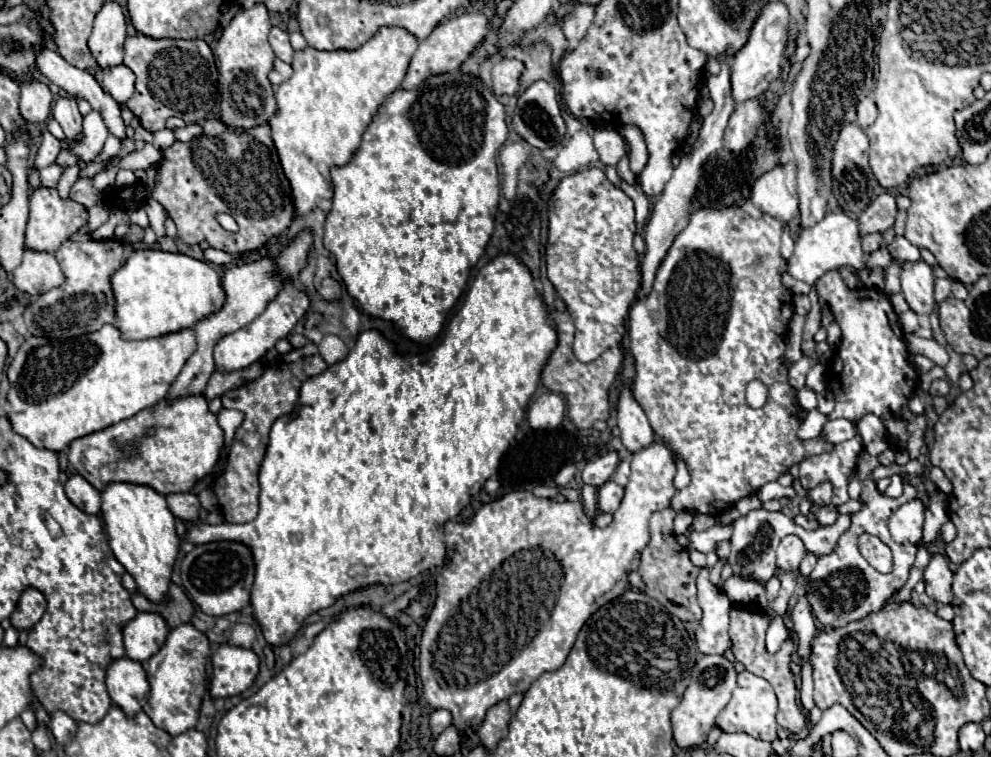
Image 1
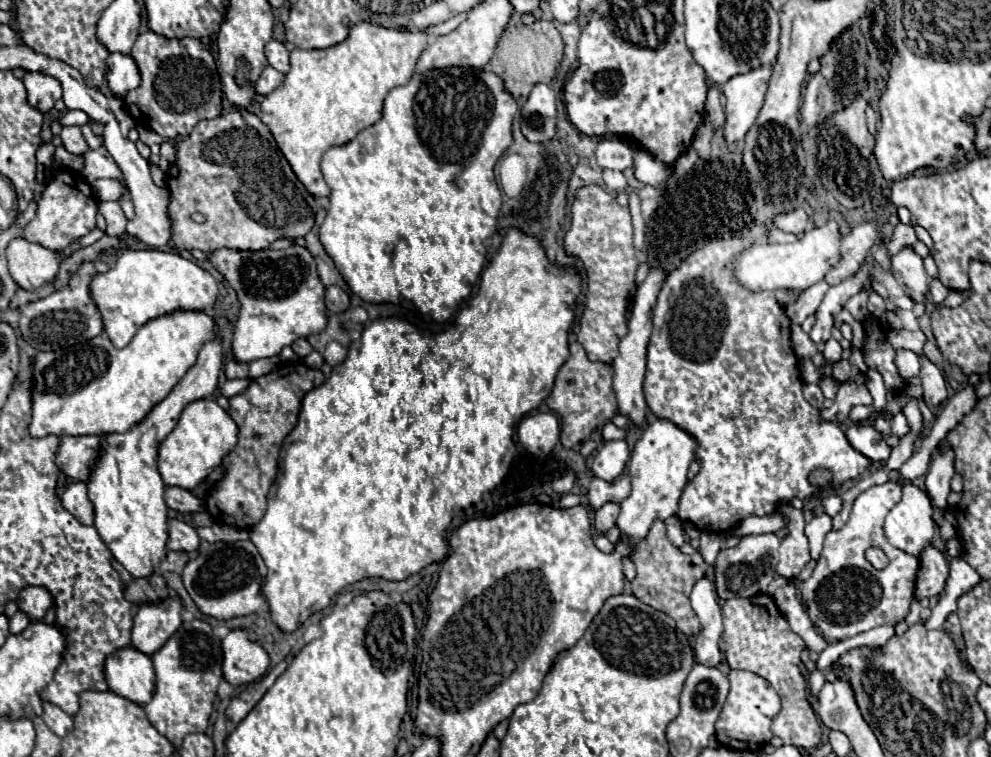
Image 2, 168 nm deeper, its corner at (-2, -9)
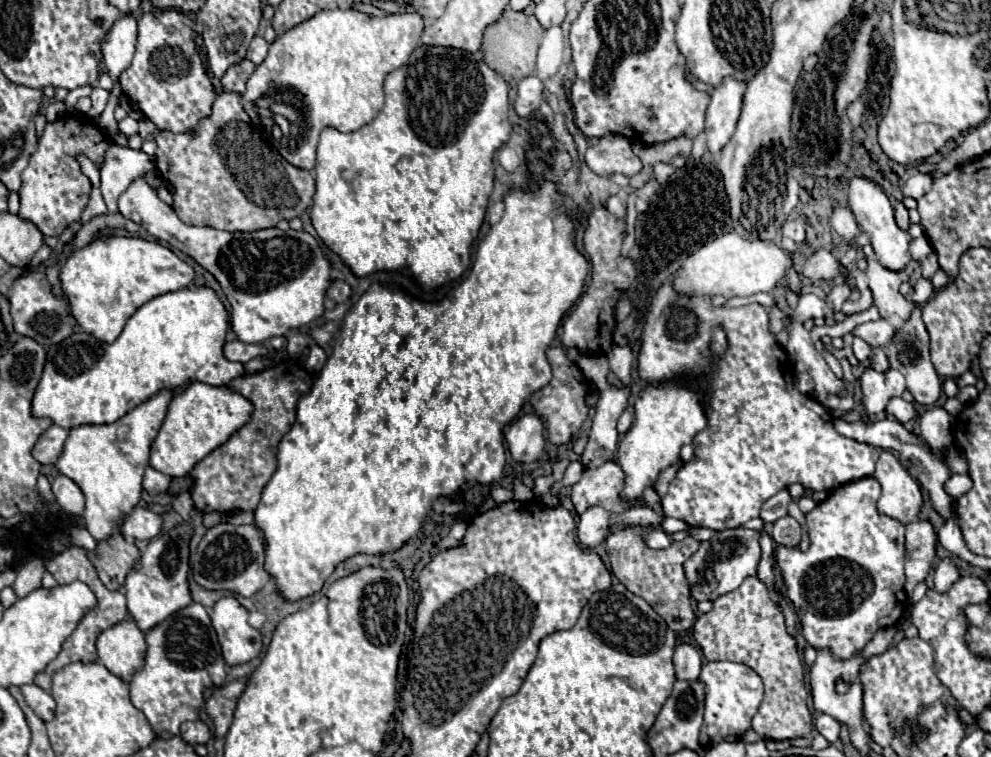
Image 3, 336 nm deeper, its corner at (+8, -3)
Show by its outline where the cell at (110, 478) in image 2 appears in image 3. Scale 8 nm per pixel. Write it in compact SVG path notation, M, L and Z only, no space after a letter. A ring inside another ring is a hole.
M166 390L142 402L112 424L80 424L68 430L62 454L54 466L60 474L72 478L82 488L86 496L82 518L86 520L88 532L96 540L114 534L114 520L118 520L122 512L130 512L130 508L138 506L142 498L142 472L148 466L150 446L164 422L170 398L172 392Z

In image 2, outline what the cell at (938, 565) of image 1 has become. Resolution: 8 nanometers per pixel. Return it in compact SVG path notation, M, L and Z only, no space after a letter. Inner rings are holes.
M928 546L928 550L924 550L924 554L920 556L920 568L918 568L916 592L914 592L916 598L940 596L946 588L948 574L950 574L950 566L944 554Z

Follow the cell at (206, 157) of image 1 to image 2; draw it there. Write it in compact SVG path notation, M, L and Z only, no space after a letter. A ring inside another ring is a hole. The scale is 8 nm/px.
M234 110L214 120L198 122L192 134L178 142L178 160L166 172L166 186L170 190L168 210L176 222L172 226L172 242L180 250L202 250L206 256L222 248L258 252L266 250L274 240L306 236L314 226L314 214L318 210L318 202L298 182L268 126L246 110ZM194 212L204 214L206 224L196 224L190 218Z

